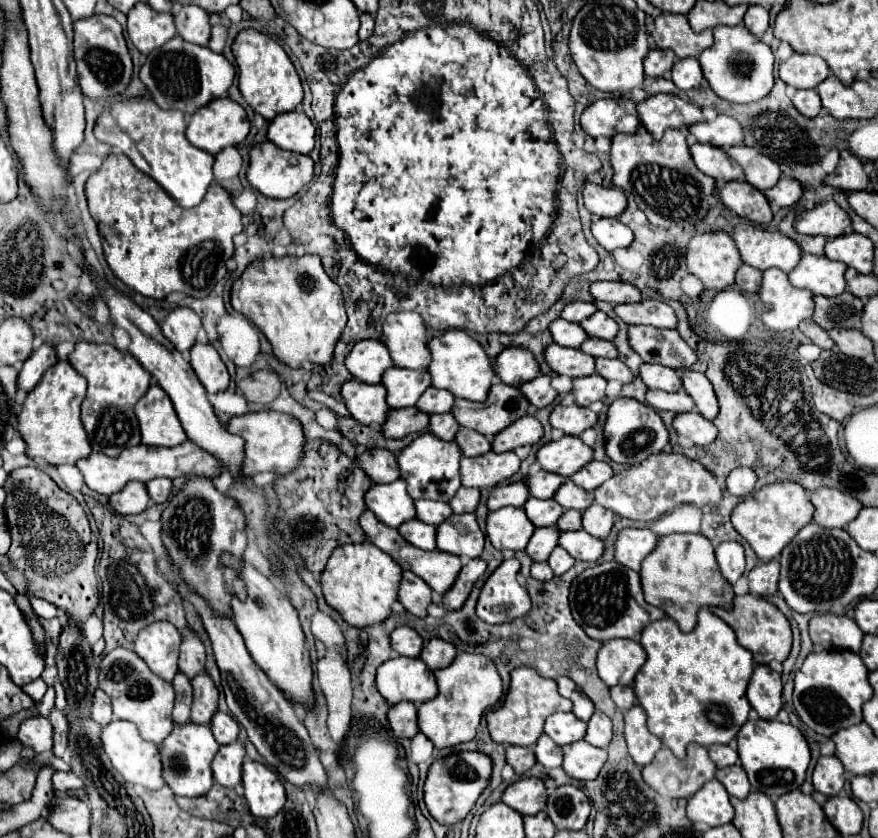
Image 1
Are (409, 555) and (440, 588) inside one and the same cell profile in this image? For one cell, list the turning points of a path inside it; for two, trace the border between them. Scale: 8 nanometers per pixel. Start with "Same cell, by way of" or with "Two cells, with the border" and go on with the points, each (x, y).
Same cell, by way of (445, 577)

